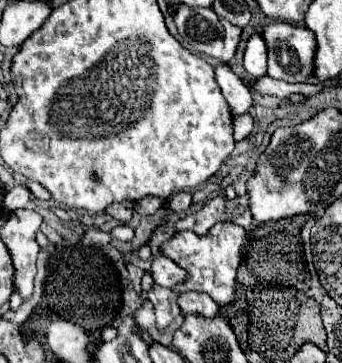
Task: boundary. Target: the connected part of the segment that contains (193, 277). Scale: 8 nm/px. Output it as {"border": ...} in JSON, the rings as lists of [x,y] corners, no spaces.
{"border":[[[221,222],[213,226],[205,236],[193,232],[177,232],[169,242],[163,244],[163,254],[175,260],[179,266],[189,270],[189,280],[183,286],[177,286],[175,292],[181,294],[185,290],[207,292],[217,304],[233,302],[235,294],[235,274],[241,262],[241,248],[247,234],[241,226],[233,222]]]}

